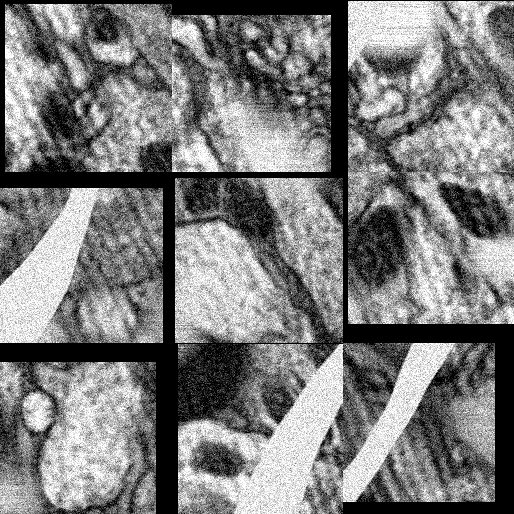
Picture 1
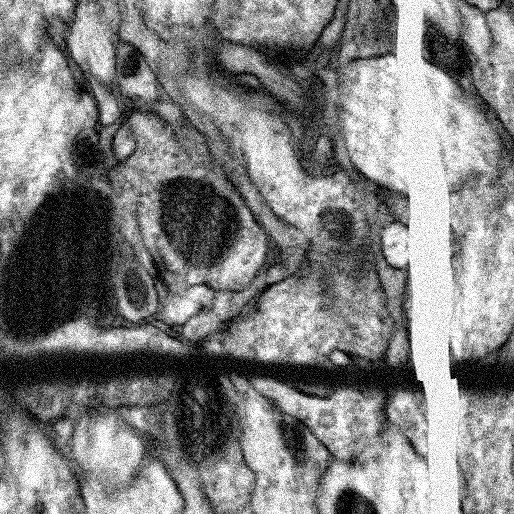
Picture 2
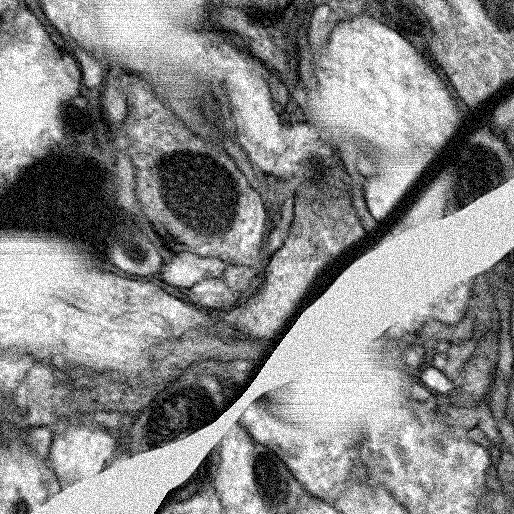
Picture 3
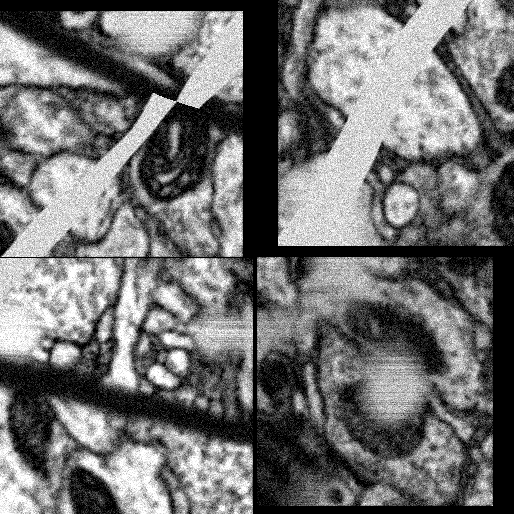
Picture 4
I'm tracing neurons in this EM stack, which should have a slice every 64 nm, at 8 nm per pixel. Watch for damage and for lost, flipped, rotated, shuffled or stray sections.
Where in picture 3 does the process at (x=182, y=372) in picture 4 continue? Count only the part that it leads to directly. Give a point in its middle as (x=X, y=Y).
(x=455, y=361)

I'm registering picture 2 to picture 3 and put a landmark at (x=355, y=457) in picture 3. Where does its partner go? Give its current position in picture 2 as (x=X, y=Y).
(x=382, y=419)

